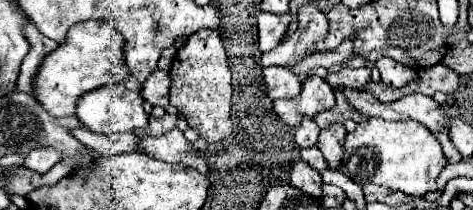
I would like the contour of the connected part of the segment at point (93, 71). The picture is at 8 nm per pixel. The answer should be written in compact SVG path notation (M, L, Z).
M86 20L68 30L64 44L48 54L34 80L36 100L56 118L74 116L76 102L82 94L102 88L110 82L124 82L130 70L124 62L124 36L104 20Z

